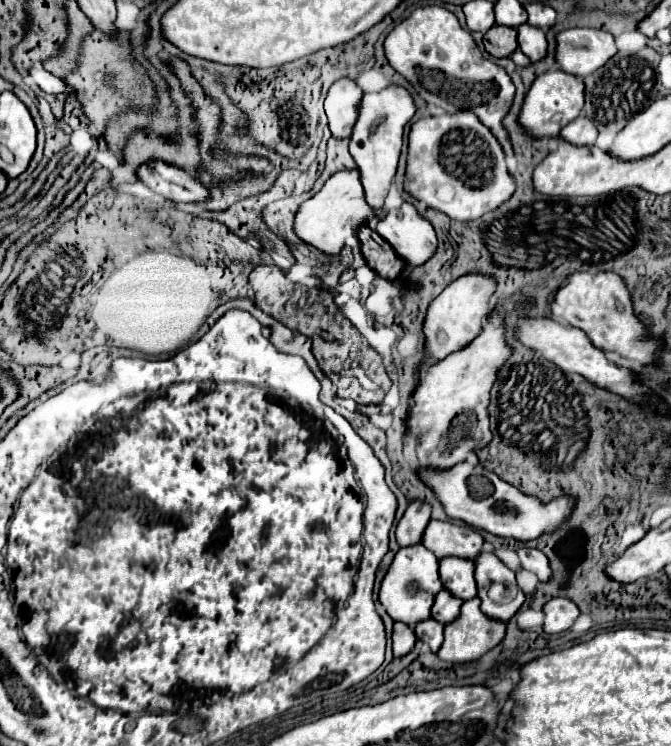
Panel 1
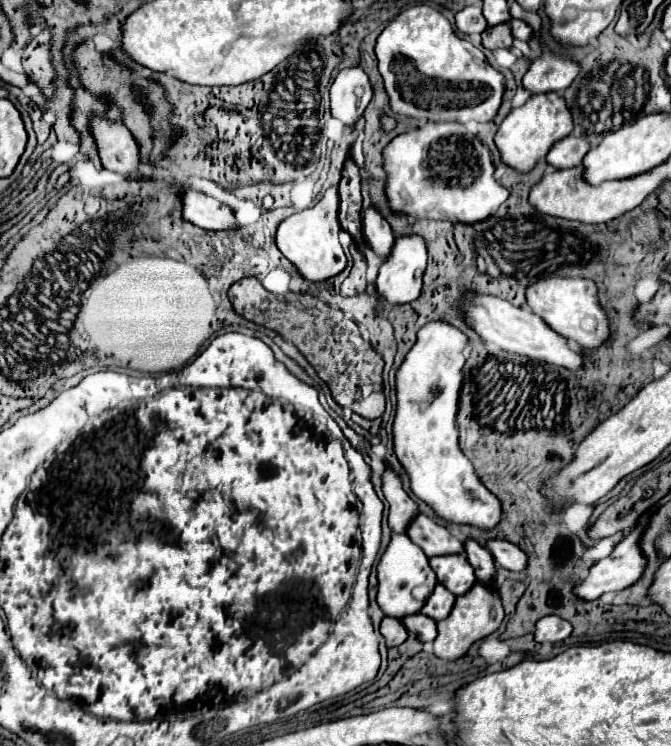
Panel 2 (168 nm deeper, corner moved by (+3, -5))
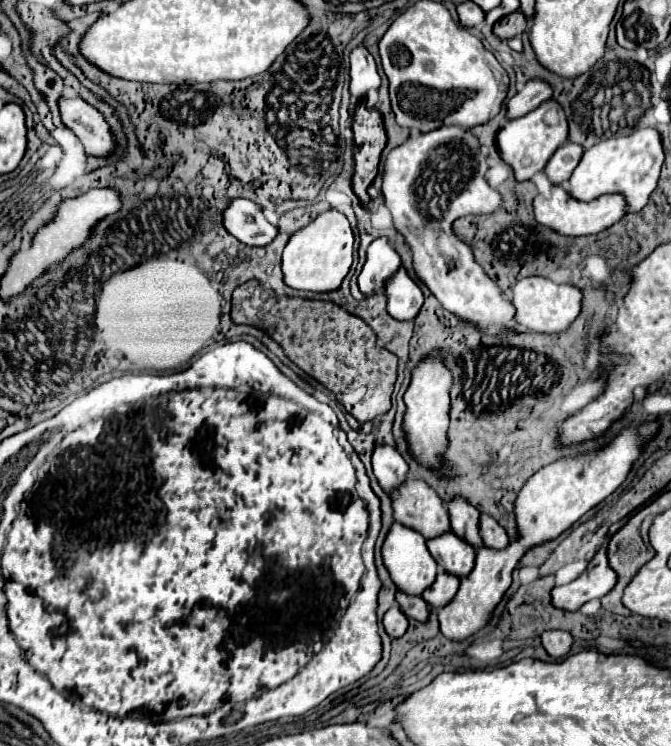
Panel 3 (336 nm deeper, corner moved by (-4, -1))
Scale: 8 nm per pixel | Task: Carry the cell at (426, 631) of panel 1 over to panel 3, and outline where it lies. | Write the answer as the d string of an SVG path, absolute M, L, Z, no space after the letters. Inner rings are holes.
M397 593L397 603L409 619L429 621L429 605L423 601L423 597L409 597L405 593Z

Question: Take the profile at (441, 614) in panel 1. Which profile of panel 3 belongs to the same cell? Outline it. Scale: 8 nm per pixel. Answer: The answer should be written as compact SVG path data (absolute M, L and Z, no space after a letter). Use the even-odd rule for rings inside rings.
M439 573L435 583L423 591L423 599L433 607L433 609L441 609L445 605L449 605L449 601L453 601L455 593L459 589L459 579L447 573Z

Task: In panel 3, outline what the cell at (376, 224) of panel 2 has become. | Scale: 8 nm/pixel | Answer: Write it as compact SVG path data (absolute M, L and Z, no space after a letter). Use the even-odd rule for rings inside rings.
M377 237L367 249L367 261L359 273L359 289L369 295L373 289L383 289L383 283L401 265L401 257L387 237Z

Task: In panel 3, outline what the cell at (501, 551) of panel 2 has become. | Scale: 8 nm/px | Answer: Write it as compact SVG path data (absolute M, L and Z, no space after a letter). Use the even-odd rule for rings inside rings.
M481 515L481 537L483 537L483 543L485 547L491 547L491 549L505 549L505 545L509 545L509 535L505 533L505 529L489 515Z

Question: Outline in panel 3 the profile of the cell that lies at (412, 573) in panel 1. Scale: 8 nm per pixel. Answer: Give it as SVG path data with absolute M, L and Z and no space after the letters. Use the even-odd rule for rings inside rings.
M393 523L389 535L383 543L383 563L385 563L393 583L397 585L397 589L401 593L409 593L409 595L421 595L429 585L433 585L435 575L437 575L437 563L433 561L431 553L427 551L425 537L421 537L421 533L417 533L415 529L409 529L401 523Z

